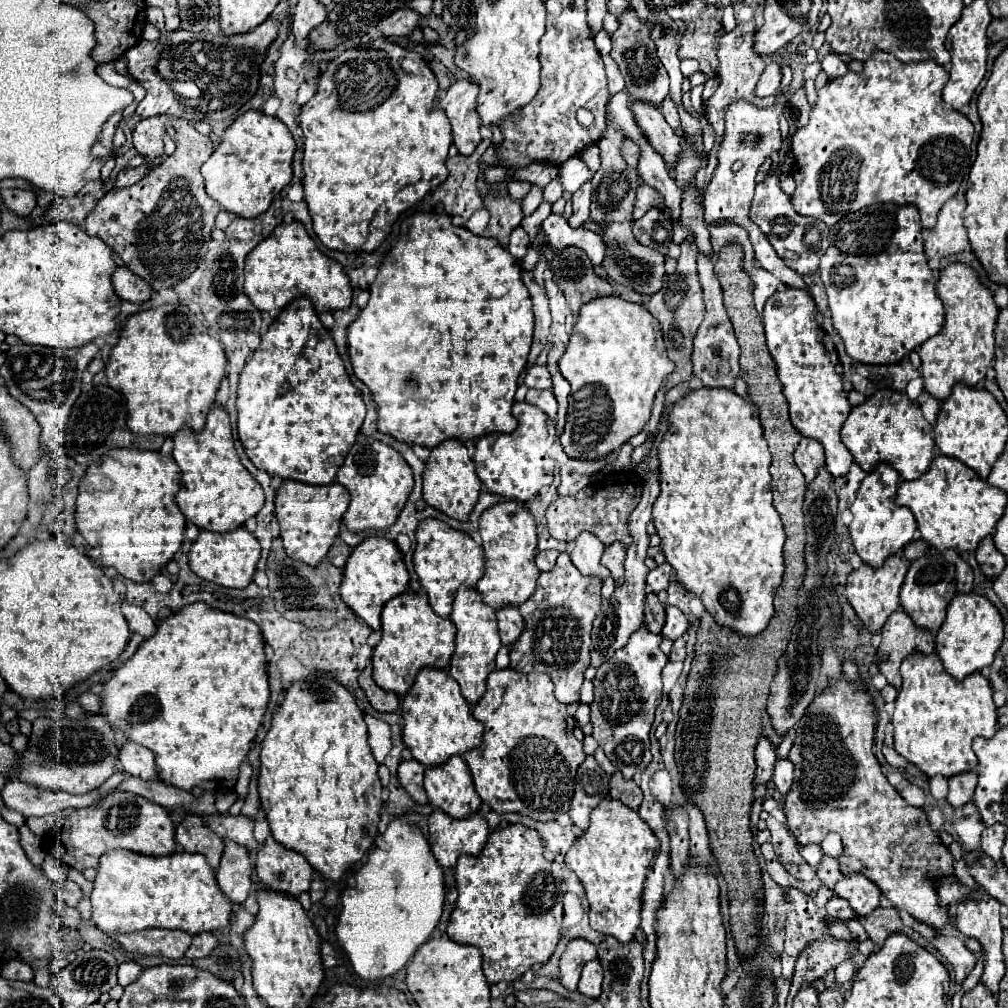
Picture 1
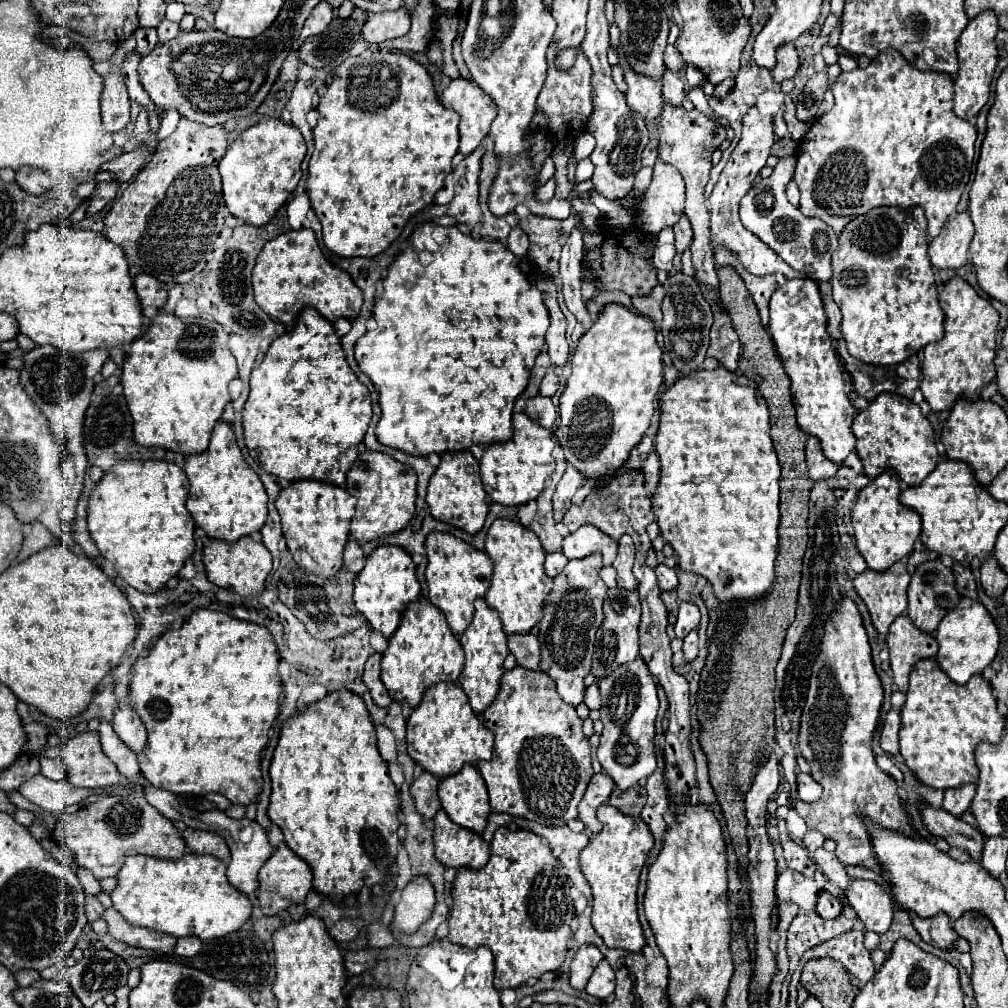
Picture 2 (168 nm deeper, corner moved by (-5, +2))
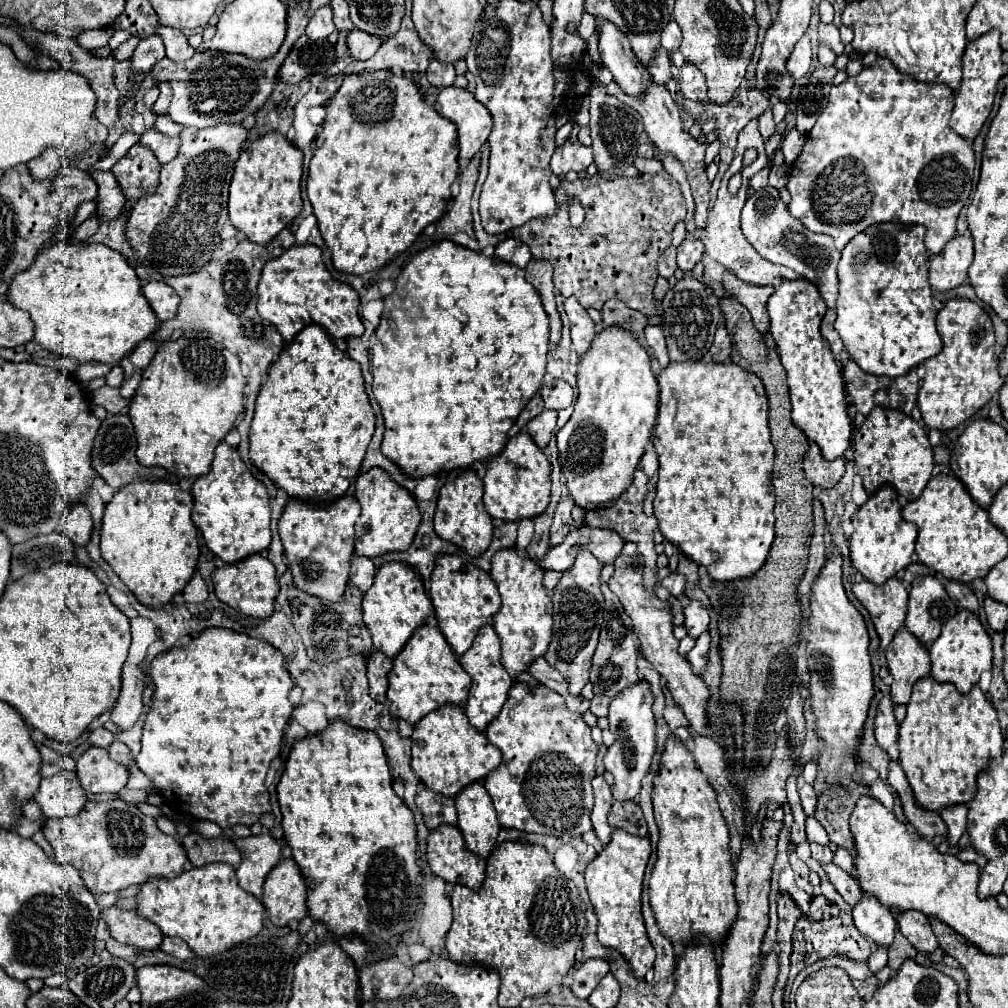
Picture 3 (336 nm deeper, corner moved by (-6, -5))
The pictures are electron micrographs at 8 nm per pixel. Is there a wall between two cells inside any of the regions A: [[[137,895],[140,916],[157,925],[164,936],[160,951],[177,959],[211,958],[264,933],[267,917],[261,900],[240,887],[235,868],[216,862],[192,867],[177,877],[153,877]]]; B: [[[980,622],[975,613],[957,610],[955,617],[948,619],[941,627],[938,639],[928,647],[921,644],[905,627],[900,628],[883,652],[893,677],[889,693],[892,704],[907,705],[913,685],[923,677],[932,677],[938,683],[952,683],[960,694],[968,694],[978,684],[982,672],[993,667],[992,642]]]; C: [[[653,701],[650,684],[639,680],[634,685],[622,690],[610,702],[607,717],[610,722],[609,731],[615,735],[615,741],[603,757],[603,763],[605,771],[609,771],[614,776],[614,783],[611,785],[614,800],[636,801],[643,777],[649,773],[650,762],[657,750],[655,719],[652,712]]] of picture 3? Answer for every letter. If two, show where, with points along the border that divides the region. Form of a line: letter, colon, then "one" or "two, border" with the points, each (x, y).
A: two, border (165, 936), (178, 936), (195, 956)
B: two, border (928, 647), (927, 651), (930, 660), (929, 676)
C: one

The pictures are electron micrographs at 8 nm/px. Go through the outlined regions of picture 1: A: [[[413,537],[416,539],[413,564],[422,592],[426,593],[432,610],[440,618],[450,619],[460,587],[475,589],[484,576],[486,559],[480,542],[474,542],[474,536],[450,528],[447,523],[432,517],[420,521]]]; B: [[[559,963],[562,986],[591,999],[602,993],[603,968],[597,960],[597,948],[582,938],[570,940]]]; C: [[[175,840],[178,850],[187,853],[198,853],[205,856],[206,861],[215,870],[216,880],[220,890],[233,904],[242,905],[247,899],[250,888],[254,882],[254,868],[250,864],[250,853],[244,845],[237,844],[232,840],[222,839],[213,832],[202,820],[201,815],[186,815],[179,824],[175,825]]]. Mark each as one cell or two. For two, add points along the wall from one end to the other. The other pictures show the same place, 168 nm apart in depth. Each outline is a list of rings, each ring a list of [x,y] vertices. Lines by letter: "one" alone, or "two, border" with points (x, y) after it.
A: one
B: two, border (596, 959), (590, 959), (582, 967), (576, 986), (577, 990)
C: two, border (223, 839), (223, 852), (216, 871)

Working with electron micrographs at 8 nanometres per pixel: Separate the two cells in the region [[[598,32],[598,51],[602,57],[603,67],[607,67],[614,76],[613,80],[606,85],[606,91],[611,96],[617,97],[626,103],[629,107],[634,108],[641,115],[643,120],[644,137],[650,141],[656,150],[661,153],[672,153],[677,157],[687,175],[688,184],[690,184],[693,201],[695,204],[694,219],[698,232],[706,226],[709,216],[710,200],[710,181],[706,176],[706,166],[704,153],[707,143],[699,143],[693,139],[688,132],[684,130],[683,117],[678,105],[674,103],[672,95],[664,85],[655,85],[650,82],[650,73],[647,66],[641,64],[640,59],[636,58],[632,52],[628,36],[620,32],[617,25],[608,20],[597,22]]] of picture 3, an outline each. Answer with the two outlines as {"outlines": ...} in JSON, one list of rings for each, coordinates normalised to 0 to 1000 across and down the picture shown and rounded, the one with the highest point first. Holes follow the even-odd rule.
{"outlines":[[[[603,20],[592,22],[593,51],[598,66],[609,75],[608,79],[623,95],[636,97],[645,81],[642,65],[636,63],[627,52],[623,36]]],[[[606,80],[601,84],[601,90],[606,95],[612,96],[621,102],[624,106],[629,107],[636,114],[638,119],[639,136],[645,140],[651,149],[656,152],[667,152],[672,156],[682,174],[683,183],[685,183],[686,191],[688,191],[688,199],[689,202],[688,217],[692,230],[700,224],[700,219],[703,214],[703,198],[704,198],[704,180],[700,175],[700,165],[698,160],[698,152],[701,147],[701,142],[693,142],[691,138],[688,138],[683,131],[679,129],[678,116],[673,104],[669,102],[667,94],[659,84],[642,84],[639,88],[636,97],[623,95],[612,82]]]]}

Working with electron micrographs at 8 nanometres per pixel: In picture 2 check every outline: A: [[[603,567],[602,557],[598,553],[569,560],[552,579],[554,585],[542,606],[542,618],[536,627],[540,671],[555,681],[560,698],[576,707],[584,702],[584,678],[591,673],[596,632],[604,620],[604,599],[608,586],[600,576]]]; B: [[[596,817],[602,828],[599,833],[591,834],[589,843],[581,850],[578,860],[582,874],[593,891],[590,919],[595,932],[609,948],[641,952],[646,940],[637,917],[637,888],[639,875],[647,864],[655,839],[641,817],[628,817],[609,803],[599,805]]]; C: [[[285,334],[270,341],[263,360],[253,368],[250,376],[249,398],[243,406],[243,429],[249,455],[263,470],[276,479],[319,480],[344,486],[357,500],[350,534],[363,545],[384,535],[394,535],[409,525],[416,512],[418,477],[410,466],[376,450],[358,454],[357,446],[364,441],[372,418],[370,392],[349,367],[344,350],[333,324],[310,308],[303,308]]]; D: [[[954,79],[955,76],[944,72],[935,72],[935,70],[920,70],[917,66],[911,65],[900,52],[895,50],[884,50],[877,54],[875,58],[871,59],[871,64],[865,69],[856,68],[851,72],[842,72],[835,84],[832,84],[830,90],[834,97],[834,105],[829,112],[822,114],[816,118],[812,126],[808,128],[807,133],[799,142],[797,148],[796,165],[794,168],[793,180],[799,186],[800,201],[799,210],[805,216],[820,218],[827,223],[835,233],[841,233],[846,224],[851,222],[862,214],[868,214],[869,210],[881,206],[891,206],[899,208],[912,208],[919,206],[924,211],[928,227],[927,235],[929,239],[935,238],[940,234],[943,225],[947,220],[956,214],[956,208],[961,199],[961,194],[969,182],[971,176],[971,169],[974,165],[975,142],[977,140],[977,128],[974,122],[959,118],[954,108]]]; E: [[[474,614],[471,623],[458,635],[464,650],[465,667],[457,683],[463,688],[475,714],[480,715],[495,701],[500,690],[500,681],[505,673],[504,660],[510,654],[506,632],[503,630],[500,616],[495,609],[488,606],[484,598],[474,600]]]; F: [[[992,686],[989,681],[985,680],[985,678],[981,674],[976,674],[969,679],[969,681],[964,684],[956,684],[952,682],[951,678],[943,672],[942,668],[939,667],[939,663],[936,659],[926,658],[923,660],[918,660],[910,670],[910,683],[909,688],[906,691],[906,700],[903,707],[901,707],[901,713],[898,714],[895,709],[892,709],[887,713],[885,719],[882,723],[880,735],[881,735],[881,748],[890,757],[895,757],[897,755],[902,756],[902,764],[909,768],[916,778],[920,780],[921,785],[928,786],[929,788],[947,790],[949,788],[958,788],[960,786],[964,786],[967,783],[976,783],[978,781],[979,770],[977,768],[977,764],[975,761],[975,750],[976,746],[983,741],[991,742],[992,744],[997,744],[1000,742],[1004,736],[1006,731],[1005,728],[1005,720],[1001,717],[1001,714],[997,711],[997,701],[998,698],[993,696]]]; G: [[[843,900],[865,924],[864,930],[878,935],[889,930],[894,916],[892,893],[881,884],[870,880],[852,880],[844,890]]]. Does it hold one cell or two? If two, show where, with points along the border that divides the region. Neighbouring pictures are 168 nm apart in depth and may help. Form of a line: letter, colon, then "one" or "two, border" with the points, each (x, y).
A: one
B: one
C: two, border (358, 454), (348, 468), (344, 485)
D: one
E: one
F: two, border (900, 714), (900, 727), (898, 730), (900, 754)
G: one

